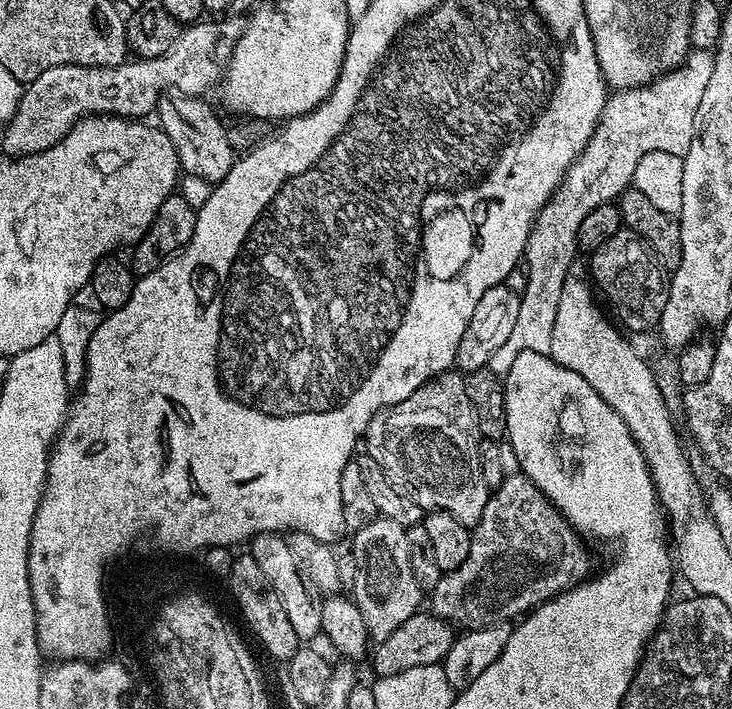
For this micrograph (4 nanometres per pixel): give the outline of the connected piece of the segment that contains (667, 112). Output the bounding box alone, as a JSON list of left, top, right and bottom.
[488,50,713,378]

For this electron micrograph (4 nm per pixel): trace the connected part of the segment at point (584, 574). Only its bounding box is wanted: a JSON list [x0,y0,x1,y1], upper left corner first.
[430,474,589,629]

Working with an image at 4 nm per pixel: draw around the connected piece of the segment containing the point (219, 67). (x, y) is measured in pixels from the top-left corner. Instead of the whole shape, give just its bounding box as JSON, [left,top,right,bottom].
[3,20,237,156]

